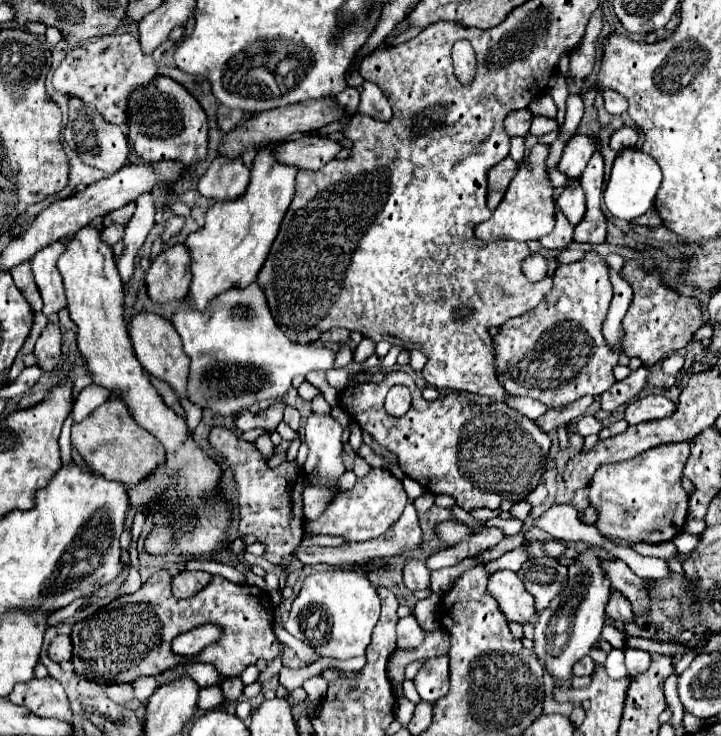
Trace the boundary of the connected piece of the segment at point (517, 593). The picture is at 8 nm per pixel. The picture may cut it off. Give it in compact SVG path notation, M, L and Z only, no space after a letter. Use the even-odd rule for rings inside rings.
M500 570L494 572L488 580L488 592L494 596L498 602L502 614L506 616L508 622L528 622L536 610L534 610L534 598L526 592L522 580L510 572L510 570Z

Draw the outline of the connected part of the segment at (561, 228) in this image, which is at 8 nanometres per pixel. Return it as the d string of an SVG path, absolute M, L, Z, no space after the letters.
M556 212L556 226L548 236L540 238L540 244L550 250L564 250L572 242L572 232L574 228L566 220L566 216L562 216L562 212Z

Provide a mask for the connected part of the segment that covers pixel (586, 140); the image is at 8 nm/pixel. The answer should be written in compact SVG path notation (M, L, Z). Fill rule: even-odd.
M576 134L568 146L564 148L564 154L560 158L560 172L564 172L568 178L576 178L584 172L592 152L596 150L596 138Z

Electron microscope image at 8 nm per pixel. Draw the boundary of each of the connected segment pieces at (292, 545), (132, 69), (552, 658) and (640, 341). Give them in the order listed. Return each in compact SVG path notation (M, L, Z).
M220 426L212 428L208 442L212 450L220 458L224 458L230 470L234 472L234 482L240 500L240 522L238 522L240 536L246 534L256 536L256 540L264 544L264 558L272 564L280 564L284 556L296 550L296 544L300 544L300 536L304 534L302 500L298 500L298 504L294 500L294 488L298 478L304 476L304 488L306 488L306 474L302 472L304 466L300 466L298 460L284 460L276 468L268 468L250 442L238 440L230 430Z
M124 34L100 36L88 44L82 44L66 54L62 64L54 70L52 86L68 98L78 98L86 104L94 104L96 110L110 124L126 124L126 102L136 86L148 84L158 74L154 56L144 56L138 38Z
M584 550L576 556L576 564L568 568L568 586L540 612L534 628L532 652L544 664L558 690L572 690L572 668L576 660L582 660L592 646L600 640L604 628L604 606L610 598L610 580L604 576L598 558L592 550Z
M628 262L622 268L622 276L634 290L632 304L622 322L626 332L626 340L622 340L622 352L626 352L630 358L640 358L644 366L652 366L664 360L666 354L684 348L692 340L694 332L702 326L698 302L694 298L684 298L668 290L666 286L662 286L662 280L656 272L642 272L634 262Z

